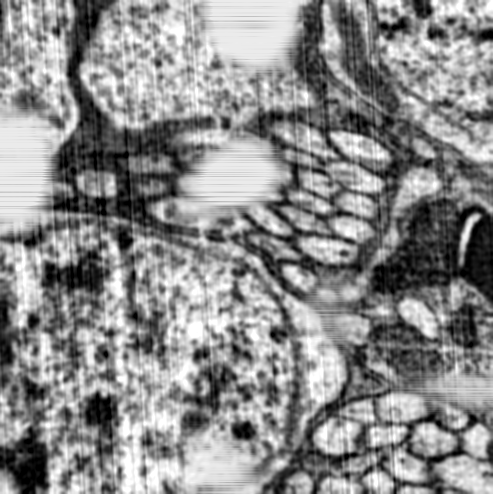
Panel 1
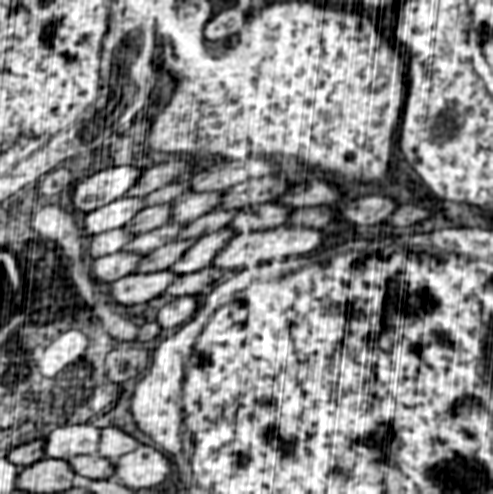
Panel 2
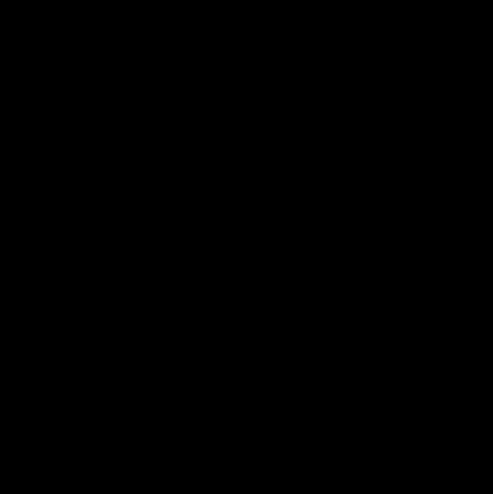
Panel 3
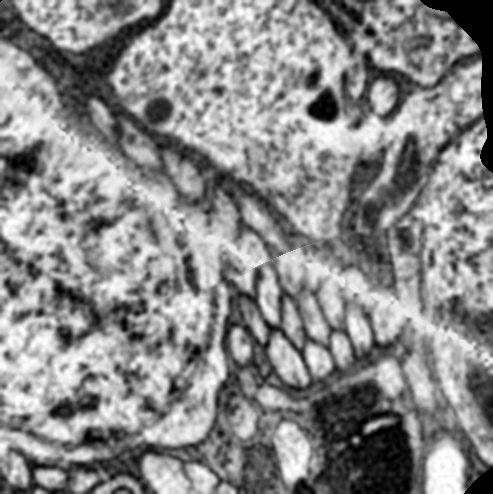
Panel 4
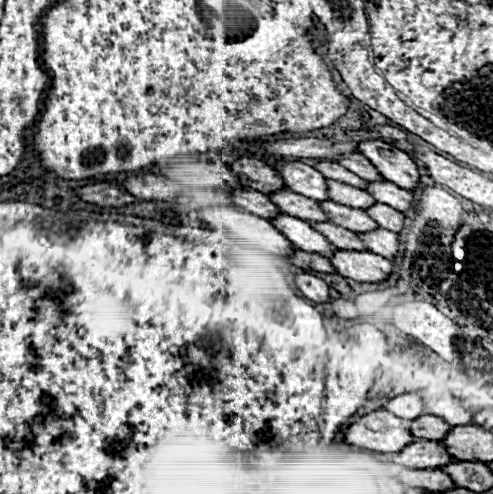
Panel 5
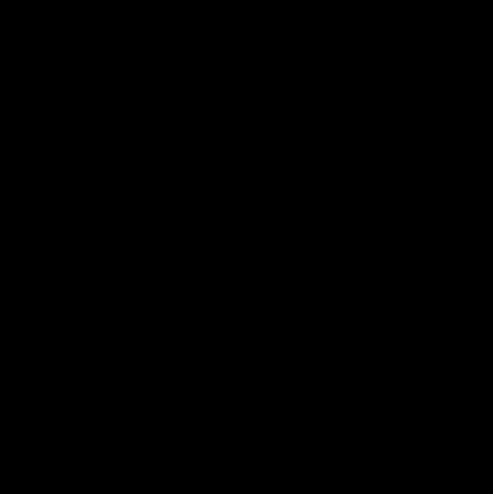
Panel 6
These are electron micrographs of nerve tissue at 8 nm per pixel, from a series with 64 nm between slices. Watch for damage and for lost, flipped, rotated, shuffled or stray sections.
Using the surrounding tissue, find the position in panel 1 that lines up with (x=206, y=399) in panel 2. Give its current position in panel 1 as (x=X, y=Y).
(x=277, y=368)

